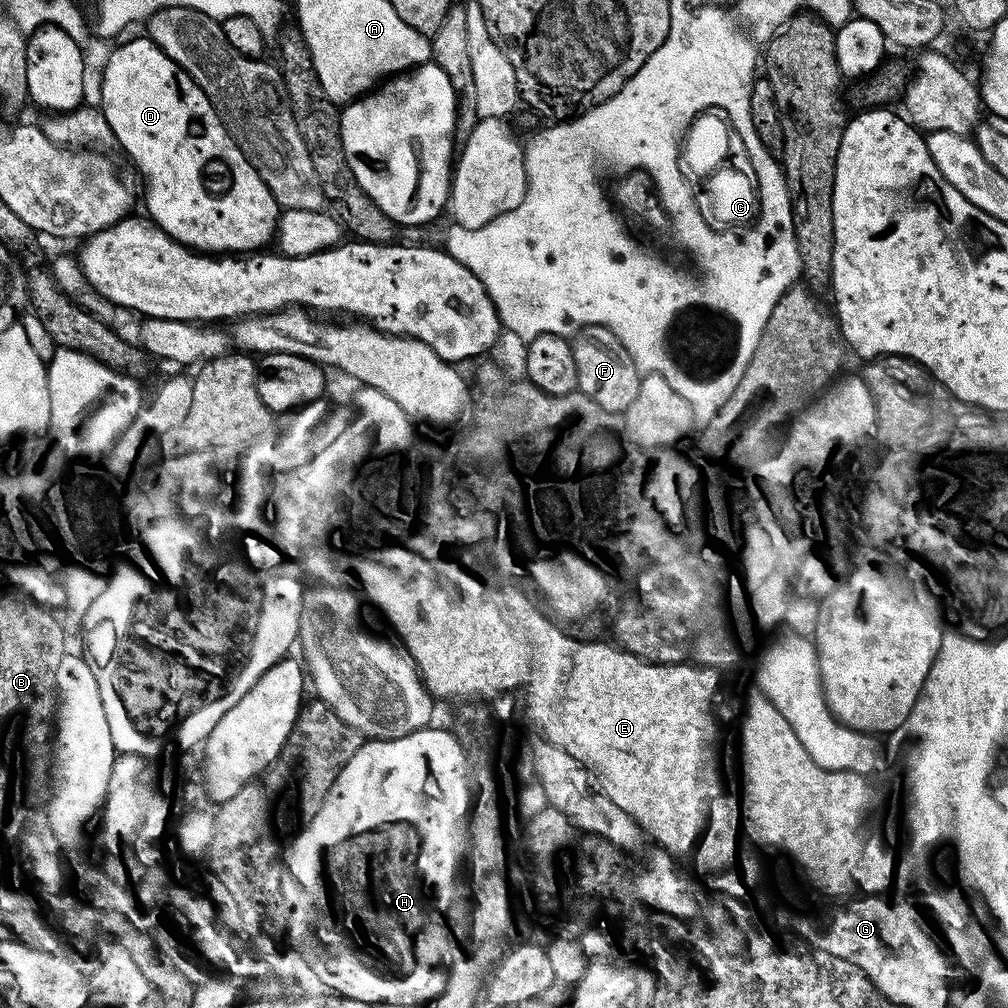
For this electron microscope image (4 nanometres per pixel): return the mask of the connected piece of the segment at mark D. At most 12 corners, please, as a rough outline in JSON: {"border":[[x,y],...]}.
{"border":[[151,38],[98,111],[147,215],[204,254],[273,239],[257,165]]}

